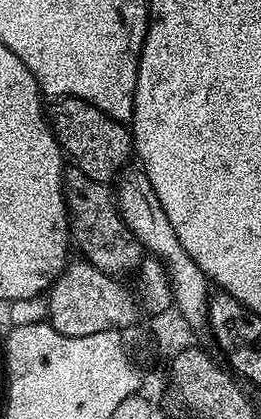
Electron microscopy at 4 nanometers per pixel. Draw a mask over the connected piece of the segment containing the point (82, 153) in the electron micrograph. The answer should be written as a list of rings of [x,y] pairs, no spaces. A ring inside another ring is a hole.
[[[61,97],[50,109],[52,134],[58,139],[61,149],[74,160],[75,168],[90,175],[95,181],[112,183],[120,173],[120,168],[133,156],[132,134],[129,126],[122,121],[110,119],[110,115],[100,113],[98,107],[77,97]]]

